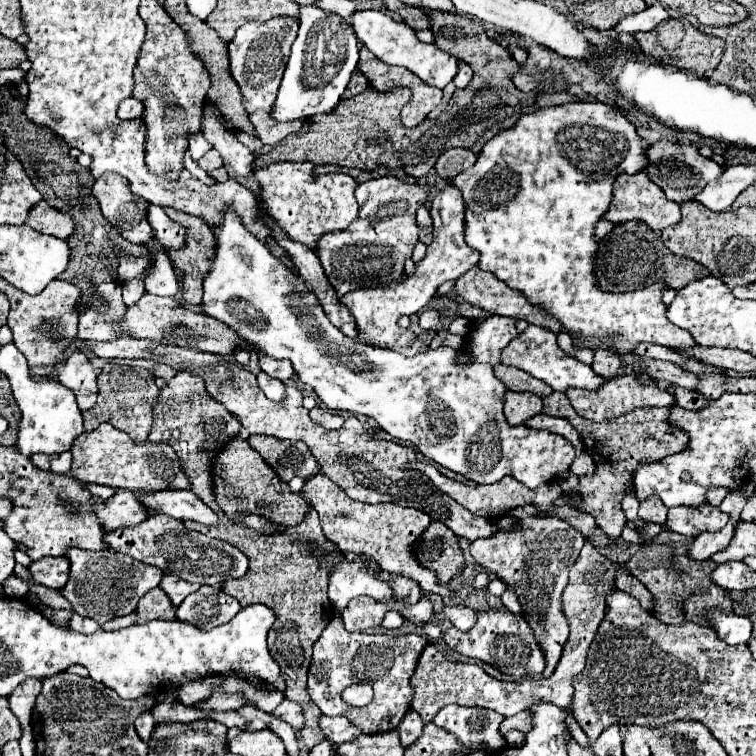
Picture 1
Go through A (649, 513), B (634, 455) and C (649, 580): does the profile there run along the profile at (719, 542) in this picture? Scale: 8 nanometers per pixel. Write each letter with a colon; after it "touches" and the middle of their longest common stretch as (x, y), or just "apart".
A: apart
B: apart
C: touches (690, 557)

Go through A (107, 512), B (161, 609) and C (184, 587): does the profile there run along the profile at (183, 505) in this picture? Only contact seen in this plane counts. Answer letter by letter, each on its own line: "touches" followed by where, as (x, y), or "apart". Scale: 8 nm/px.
A: touches (141, 504)
B: apart
C: apart

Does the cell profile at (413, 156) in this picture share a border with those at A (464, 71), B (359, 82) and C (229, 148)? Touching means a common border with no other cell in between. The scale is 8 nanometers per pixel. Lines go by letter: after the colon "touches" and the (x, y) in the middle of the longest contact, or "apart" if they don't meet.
A: touches (472, 75)
B: touches (354, 95)
C: touches (253, 160)

